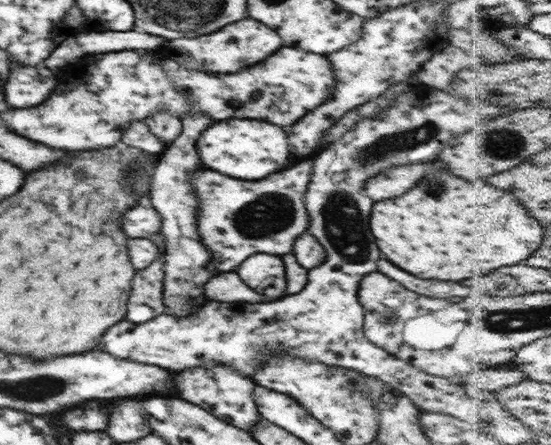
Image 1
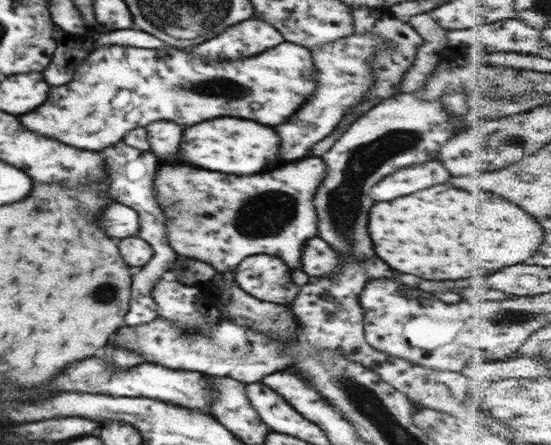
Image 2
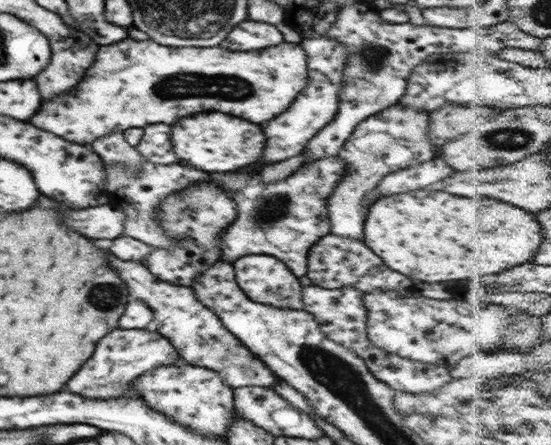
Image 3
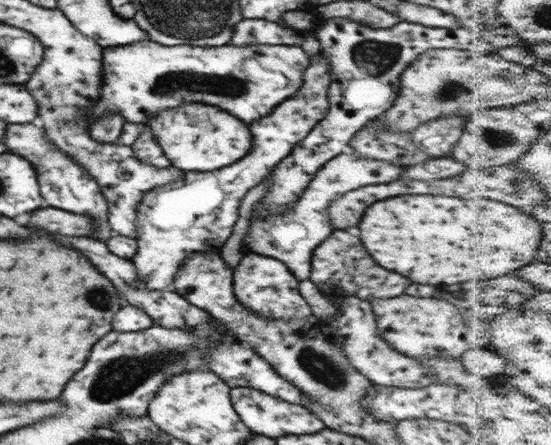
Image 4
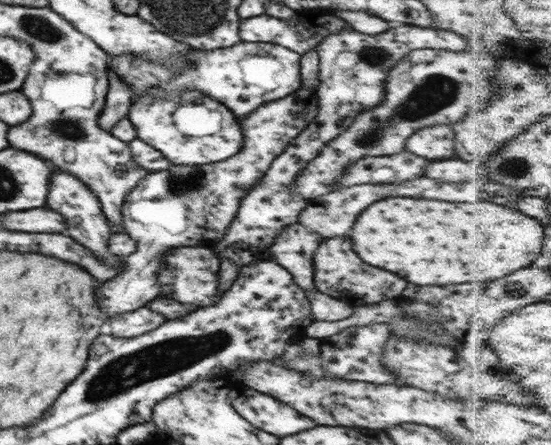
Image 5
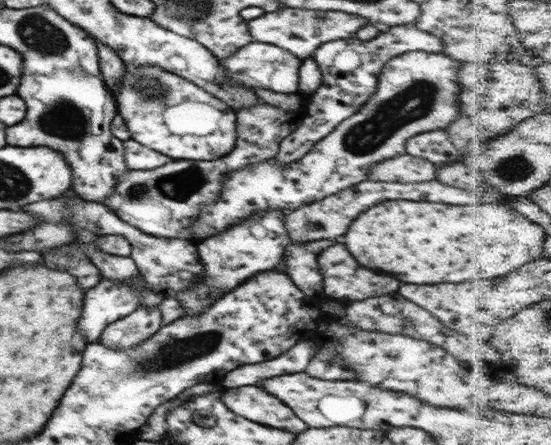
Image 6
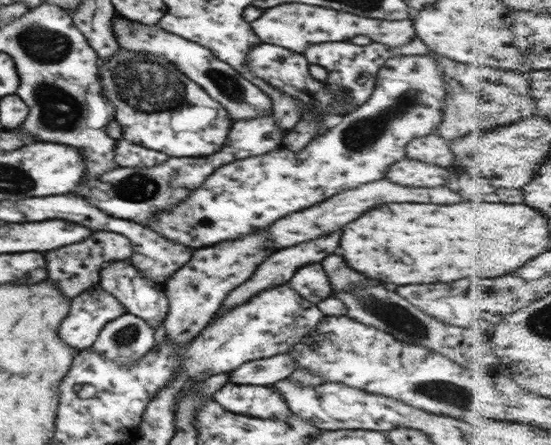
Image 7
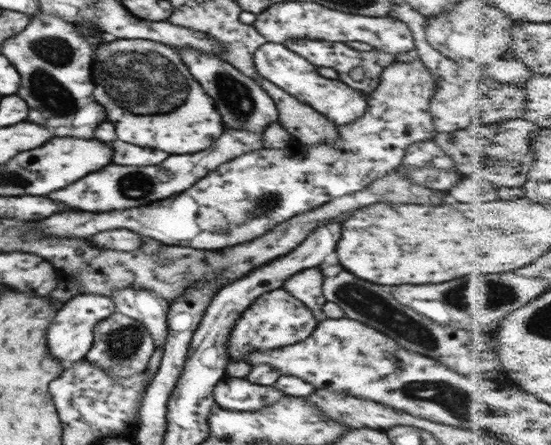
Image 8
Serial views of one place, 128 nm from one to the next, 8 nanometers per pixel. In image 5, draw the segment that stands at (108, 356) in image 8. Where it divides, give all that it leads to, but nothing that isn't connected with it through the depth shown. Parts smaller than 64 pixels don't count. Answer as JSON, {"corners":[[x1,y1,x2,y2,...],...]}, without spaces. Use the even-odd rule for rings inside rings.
{"corners":[[144,306,113,316,106,327,106,333,118,338,134,338,154,331,164,322,165,316]]}

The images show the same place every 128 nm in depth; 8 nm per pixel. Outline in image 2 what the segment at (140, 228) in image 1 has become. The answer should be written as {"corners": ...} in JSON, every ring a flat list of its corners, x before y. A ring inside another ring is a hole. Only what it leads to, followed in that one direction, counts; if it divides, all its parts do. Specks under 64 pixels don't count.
{"corners":[[112,201,100,214,102,230,110,238,123,239,129,236,138,236,140,231,140,217,134,209]]}

